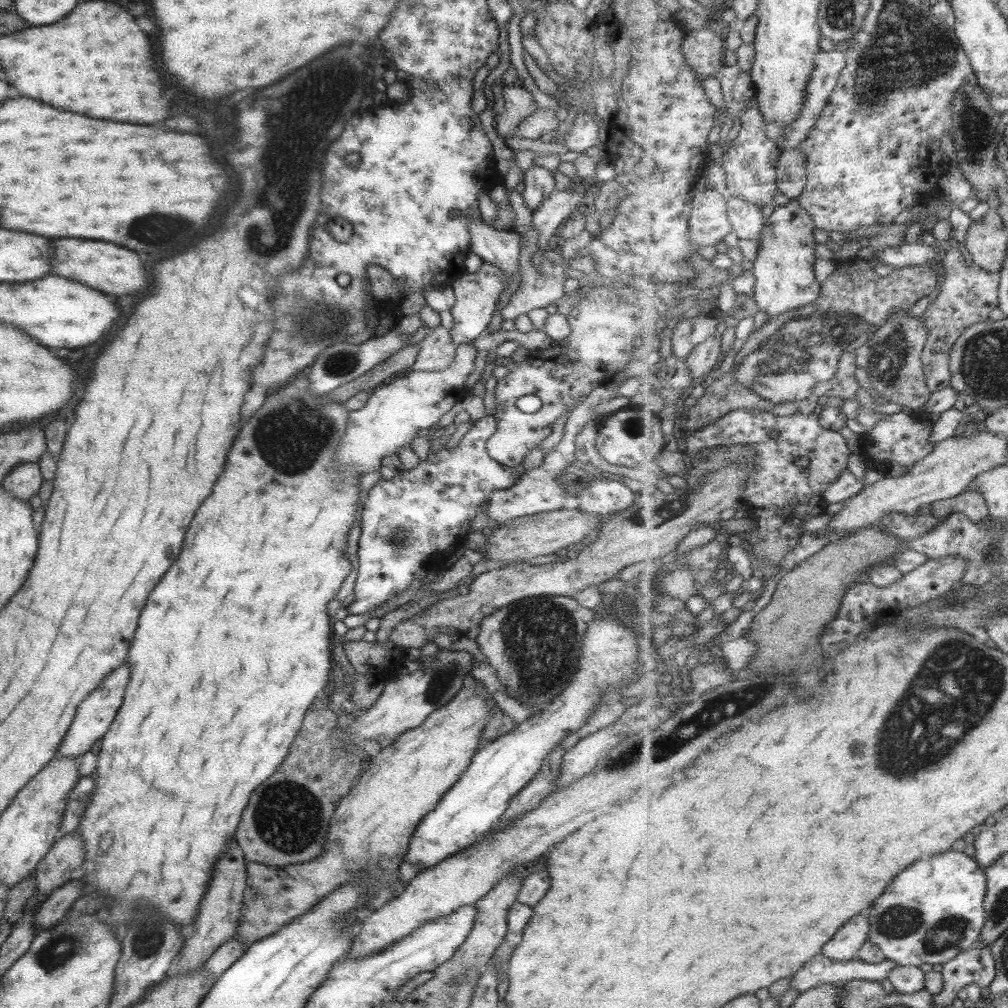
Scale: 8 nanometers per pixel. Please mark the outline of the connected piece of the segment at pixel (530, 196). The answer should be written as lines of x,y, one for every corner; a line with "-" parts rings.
532,164
524,171
522,182
524,189
521,196
523,196
526,207
530,212
536,209
539,203
547,199
555,189
553,172
536,164

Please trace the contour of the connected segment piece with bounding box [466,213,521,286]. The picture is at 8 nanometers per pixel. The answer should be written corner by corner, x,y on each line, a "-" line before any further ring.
471,215
467,221
468,252
477,254
482,261
500,268
506,274
507,286
513,271
517,270
518,256
520,253
520,236
512,230
498,231
487,225
481,215

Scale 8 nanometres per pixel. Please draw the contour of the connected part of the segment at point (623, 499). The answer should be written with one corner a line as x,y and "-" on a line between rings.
610,478
592,480
583,488
581,494
576,496
580,511
593,515
615,513
622,511
633,504
634,486
623,479
617,481

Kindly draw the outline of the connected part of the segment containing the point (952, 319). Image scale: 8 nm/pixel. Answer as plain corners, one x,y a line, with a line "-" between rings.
949,249
941,260
940,267
941,286
923,313
929,336
927,348
922,352
922,359
927,375
927,387
935,392
951,387
953,374
950,352
960,336
974,324
985,322
989,314
999,307
1001,280
1000,272
989,272
974,264
974,261
965,262
959,249

